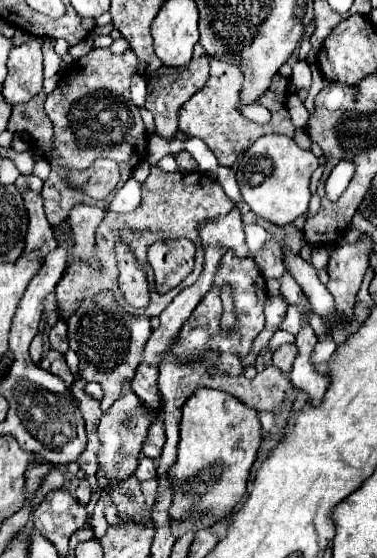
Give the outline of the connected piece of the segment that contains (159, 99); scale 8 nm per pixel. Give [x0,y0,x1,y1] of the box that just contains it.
[146,43,210,139]

